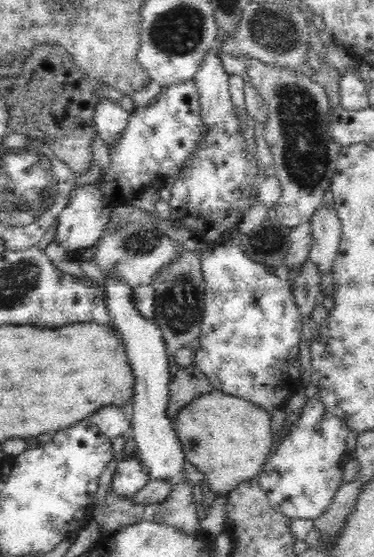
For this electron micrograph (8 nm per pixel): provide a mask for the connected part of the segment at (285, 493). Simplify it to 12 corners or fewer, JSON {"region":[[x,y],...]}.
{"region":[[308,398],[258,477],[276,511],[316,519],[349,425]]}

